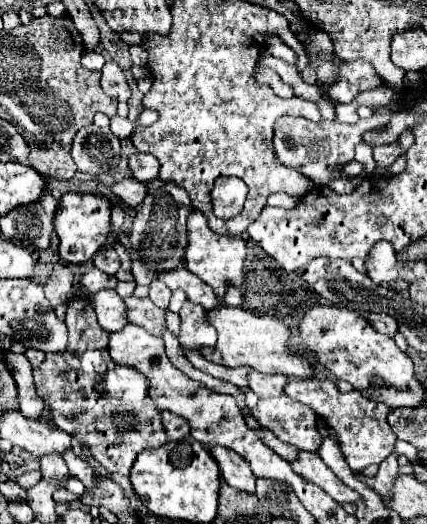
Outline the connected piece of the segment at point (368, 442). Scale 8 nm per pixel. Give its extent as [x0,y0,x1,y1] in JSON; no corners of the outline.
[284,379,396,471]

